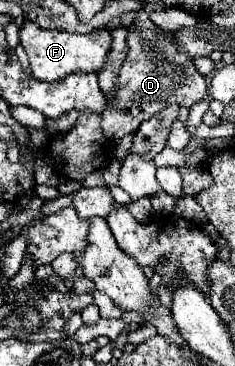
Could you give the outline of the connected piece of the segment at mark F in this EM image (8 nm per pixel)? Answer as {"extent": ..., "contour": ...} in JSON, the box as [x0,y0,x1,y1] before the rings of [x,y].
{"extent":[20,21,112,81],"contour":[[[26,21],[20,27],[20,41],[28,53],[32,75],[38,81],[58,81],[74,71],[98,73],[106,65],[106,57],[112,47],[112,35],[108,29],[96,29],[92,33],[68,33],[62,29],[42,29],[36,23]]]}

